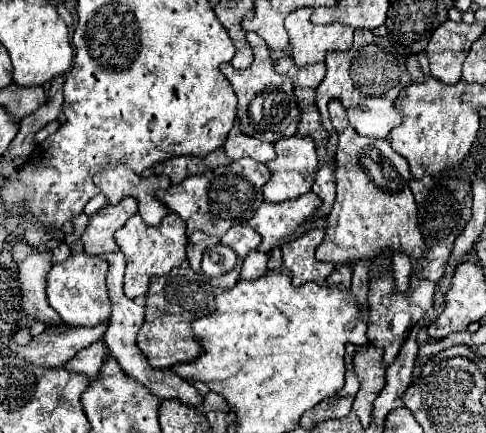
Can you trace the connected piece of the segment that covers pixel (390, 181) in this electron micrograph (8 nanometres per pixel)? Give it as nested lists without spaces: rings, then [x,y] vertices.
[[[330,101],[328,109],[330,121],[338,133],[338,151],[334,155],[336,201],[326,217],[326,235],[316,249],[316,259],[338,265],[358,259],[372,259],[388,247],[394,247],[418,255],[412,259],[412,265],[414,271],[420,269],[426,263],[422,255],[426,253],[426,247],[416,221],[416,201],[408,187],[408,161],[390,147],[388,139],[370,139],[358,135],[348,123],[346,109],[340,101]]]

